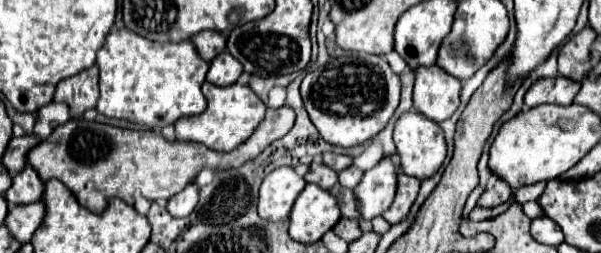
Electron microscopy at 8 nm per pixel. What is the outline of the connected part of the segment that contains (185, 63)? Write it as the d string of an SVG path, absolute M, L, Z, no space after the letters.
M127 28L111 30L97 54L97 66L101 96L95 110L103 116L123 118L159 130L181 116L201 114L207 106L201 84L205 82L209 64L197 56L191 40L159 43L145 40Z

